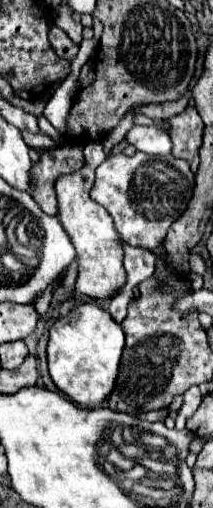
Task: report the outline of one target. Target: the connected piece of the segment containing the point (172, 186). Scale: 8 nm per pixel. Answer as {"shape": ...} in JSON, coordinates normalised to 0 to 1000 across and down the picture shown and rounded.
{"shape":[[[653,297],[624,309],[596,309],[577,301],[521,305],[455,329],[446,341],[455,341],[455,352],[427,372],[427,388],[512,415],[512,423],[540,435],[540,451],[568,459],[577,474],[624,486],[671,486],[671,490],[756,486],[803,439],[840,431],[859,415],[878,411],[878,400],[915,368],[915,344],[897,341],[887,321],[859,313],[822,313],[812,305],[700,309],[690,301],[653,301]]]}

